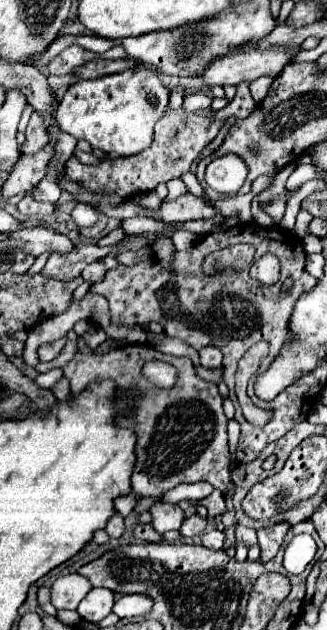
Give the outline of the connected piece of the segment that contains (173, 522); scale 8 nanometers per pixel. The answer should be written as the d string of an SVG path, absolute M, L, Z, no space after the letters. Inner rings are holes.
M162 499L154 501L154 505L150 507L150 513L152 513L152 527L158 533L180 529L184 523L184 511L178 505L166 503Z

